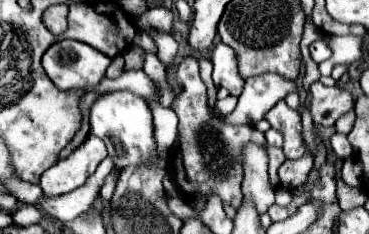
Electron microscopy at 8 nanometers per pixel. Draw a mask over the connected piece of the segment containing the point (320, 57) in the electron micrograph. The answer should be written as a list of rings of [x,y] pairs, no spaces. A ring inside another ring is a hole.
[[[321,38],[321,40],[317,40],[317,42],[313,42],[313,44],[309,46],[309,54],[311,54],[311,58],[319,64],[319,62],[331,58],[331,48],[329,48],[327,42]]]

